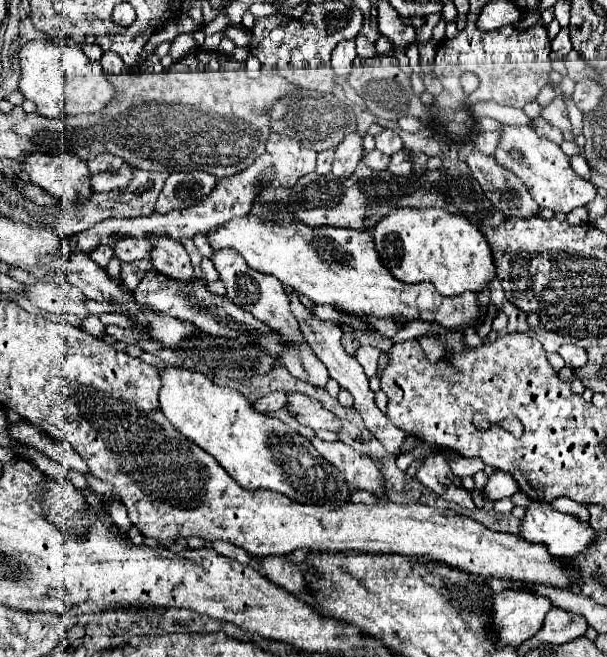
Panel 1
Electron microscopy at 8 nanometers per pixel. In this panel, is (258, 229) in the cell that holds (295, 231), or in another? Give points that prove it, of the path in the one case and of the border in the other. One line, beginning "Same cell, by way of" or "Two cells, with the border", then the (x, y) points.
Same cell, by way of (279, 238)

